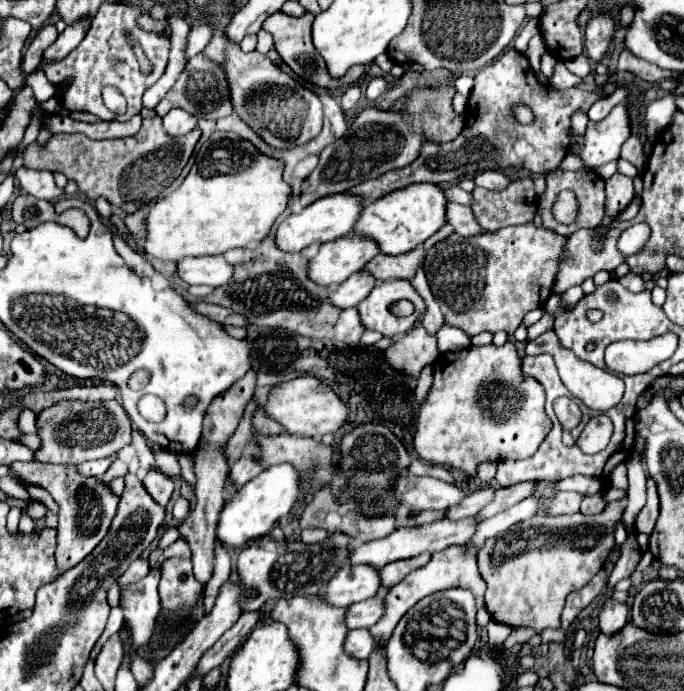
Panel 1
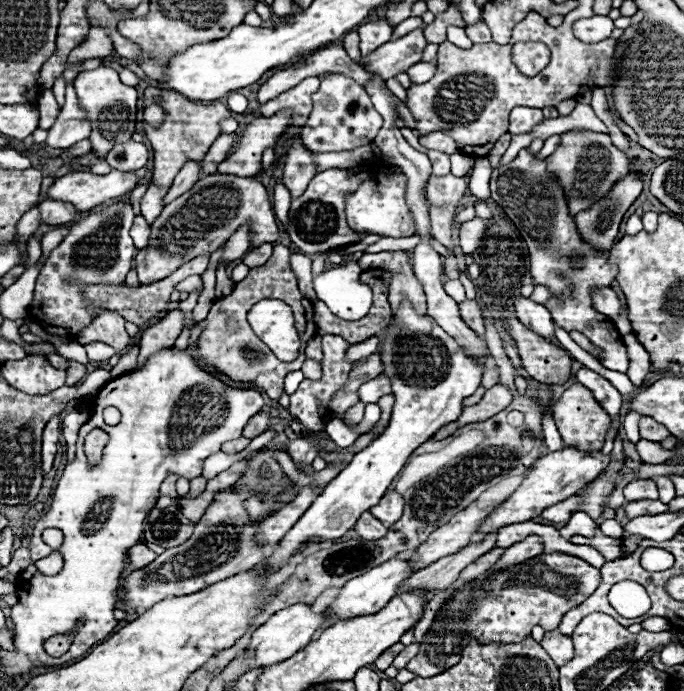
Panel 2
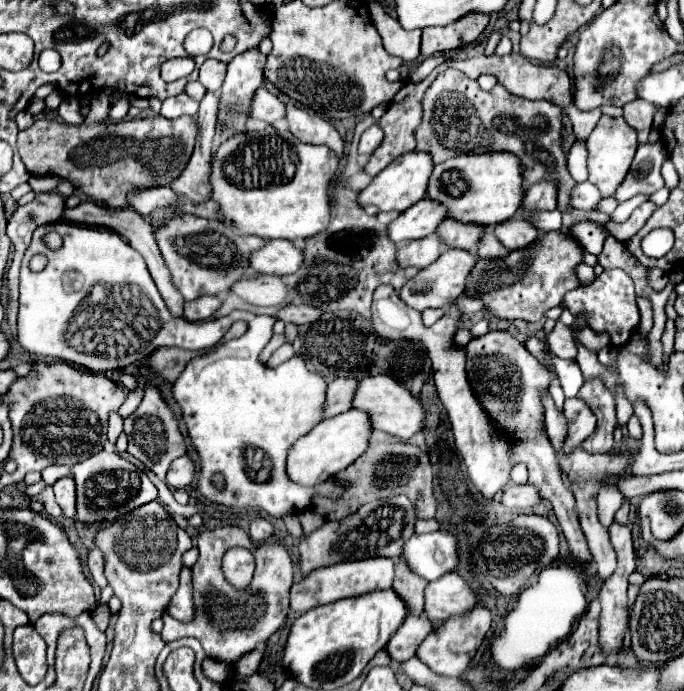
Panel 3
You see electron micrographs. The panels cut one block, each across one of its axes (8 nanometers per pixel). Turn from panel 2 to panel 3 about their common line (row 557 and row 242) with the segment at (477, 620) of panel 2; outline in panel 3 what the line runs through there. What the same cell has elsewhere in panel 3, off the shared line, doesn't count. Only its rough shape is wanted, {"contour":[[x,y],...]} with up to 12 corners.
{"contour":[[546,232],[478,260],[466,296],[538,322],[580,286],[582,248]]}

